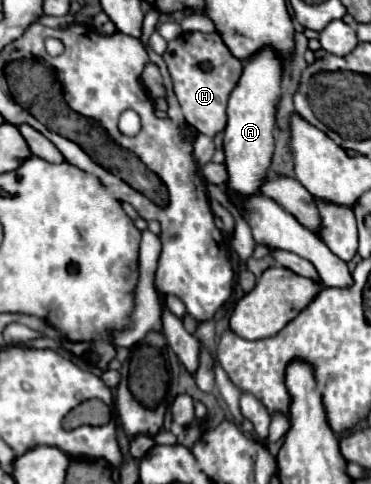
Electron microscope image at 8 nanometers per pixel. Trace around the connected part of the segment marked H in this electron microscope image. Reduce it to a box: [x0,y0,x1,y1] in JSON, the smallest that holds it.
[163,32,243,138]

